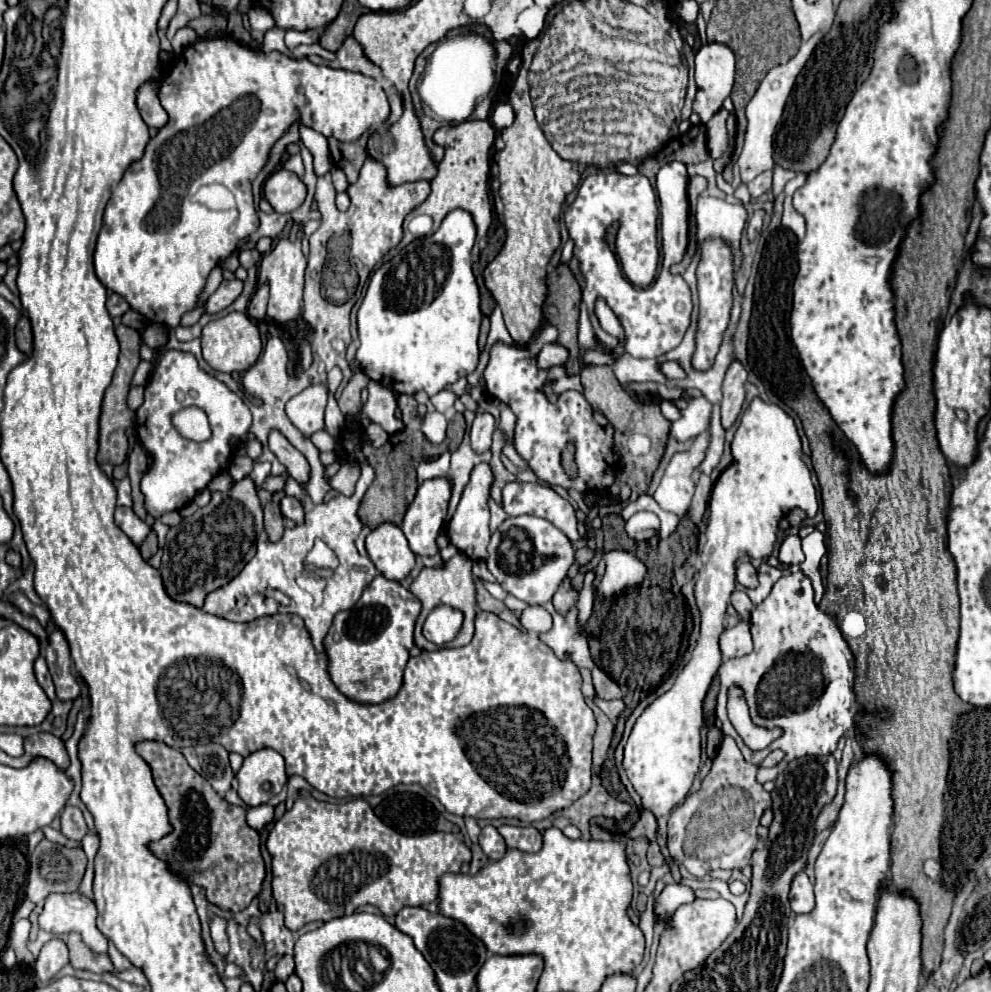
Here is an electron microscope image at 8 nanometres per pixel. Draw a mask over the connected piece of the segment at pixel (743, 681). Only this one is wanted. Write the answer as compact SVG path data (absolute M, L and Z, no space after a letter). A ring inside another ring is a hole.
M803 572L787 574L777 580L771 594L751 610L749 626L755 648L741 658L725 660L719 666L721 690L717 698L717 716L723 722L723 734L735 738L743 758L757 766L757 782L777 780L791 760L801 756L827 756L837 748L839 738L855 726L857 700L853 692L853 654L841 636L833 616L819 610L809 576ZM739 686L749 704L751 720L763 728L781 728L783 734L765 750L749 750L727 718L727 690ZM781 748L787 756L775 768L761 768L763 758Z

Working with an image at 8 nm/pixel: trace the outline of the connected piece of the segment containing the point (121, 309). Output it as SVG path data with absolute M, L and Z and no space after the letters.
M109 294L107 310L109 310L111 316L123 316L129 310L129 304L119 294Z

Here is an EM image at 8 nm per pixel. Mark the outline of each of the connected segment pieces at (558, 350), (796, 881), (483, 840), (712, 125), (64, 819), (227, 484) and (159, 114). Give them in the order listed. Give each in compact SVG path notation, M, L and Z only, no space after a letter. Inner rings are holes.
M545 344L539 352L539 358L537 358L537 364L543 370L547 370L551 366L565 364L565 362L567 362L567 350L561 344Z
M801 870L795 874L789 890L789 904L795 914L807 914L811 908L815 908L815 896L813 896L813 884L809 882L807 874Z
M485 826L481 830L481 834L479 834L479 846L483 848L487 858L491 858L491 860L499 860L507 852L507 846L505 846L501 834L493 826Z
M721 108L707 122L707 150L709 150L709 156L713 160L717 160L725 152L725 148L727 148L727 130L725 130L727 116L729 116L729 112L725 108Z
M65 806L61 812L61 832L71 840L81 840L87 834L87 824L77 806Z
M219 474L219 476L215 476L215 480L211 480L211 482L207 484L207 490L211 490L211 492L215 492L215 490L227 492L231 486L233 486L231 476L229 476L229 474Z
M147 80L139 90L137 90L137 108L145 120L147 126L151 128L163 128L167 124L167 112L159 104L157 96L157 84L153 80Z

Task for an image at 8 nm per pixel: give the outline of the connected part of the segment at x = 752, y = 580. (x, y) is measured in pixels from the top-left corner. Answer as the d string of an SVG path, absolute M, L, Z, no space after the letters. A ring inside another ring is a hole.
M749 560L737 564L737 582L743 584L745 588L757 588L757 570Z

